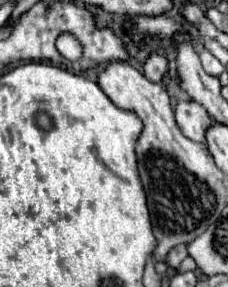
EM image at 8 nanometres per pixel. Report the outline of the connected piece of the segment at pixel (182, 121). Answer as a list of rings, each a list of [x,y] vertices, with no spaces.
[[[178,101],[176,109],[176,123],[180,125],[182,133],[192,141],[204,141],[204,131],[208,129],[210,115],[200,107],[196,101]]]

